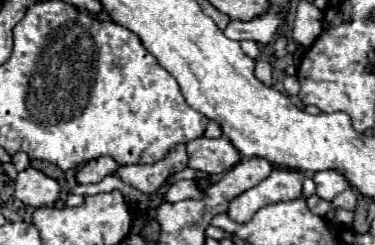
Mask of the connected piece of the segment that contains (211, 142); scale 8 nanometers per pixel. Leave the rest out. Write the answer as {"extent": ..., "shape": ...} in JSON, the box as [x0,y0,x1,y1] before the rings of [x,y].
{"extent":[187,137,241,175],"shape":[[[197,137],[187,143],[187,155],[189,155],[189,167],[203,171],[207,175],[225,173],[241,159],[239,151],[225,137],[219,139]]]}

